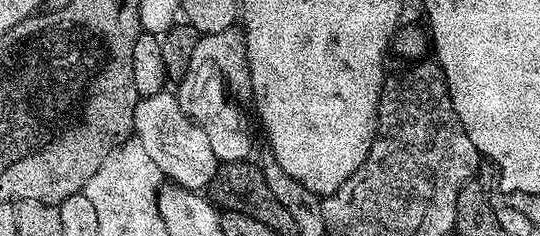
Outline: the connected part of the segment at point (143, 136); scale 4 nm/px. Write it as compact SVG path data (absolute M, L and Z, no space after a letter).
M164 90L139 99L135 107L134 135L170 183L192 190L206 189L221 162L213 154L213 146L209 146L205 130L201 130L201 126L197 126L183 113L178 95L171 93L170 96L169 93Z

